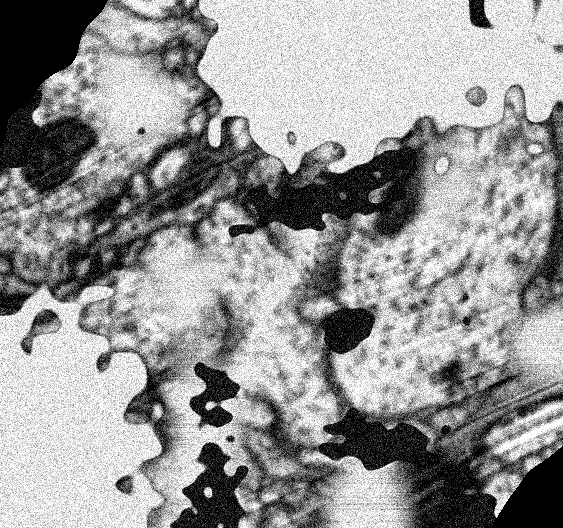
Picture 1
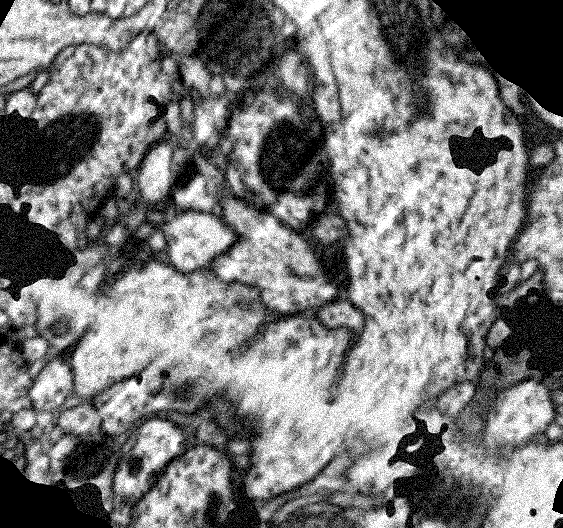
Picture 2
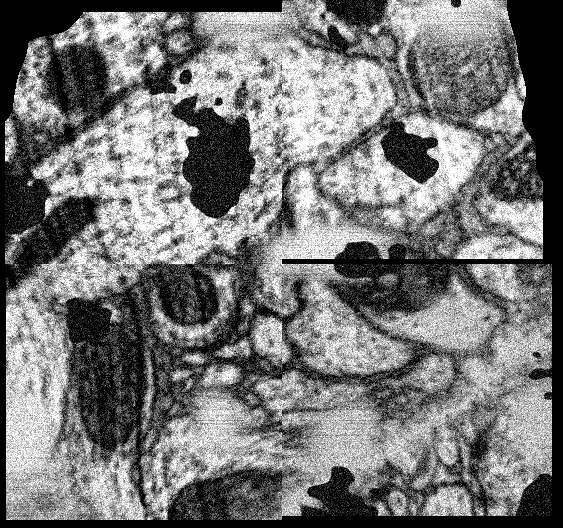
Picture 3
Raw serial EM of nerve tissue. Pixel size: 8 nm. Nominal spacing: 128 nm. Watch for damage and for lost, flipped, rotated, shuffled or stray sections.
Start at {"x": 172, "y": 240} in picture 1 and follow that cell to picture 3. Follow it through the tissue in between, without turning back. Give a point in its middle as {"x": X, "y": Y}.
{"x": 278, "y": 343}

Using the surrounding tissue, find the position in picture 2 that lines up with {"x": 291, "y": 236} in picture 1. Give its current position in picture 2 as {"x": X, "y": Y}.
{"x": 293, "y": 215}

